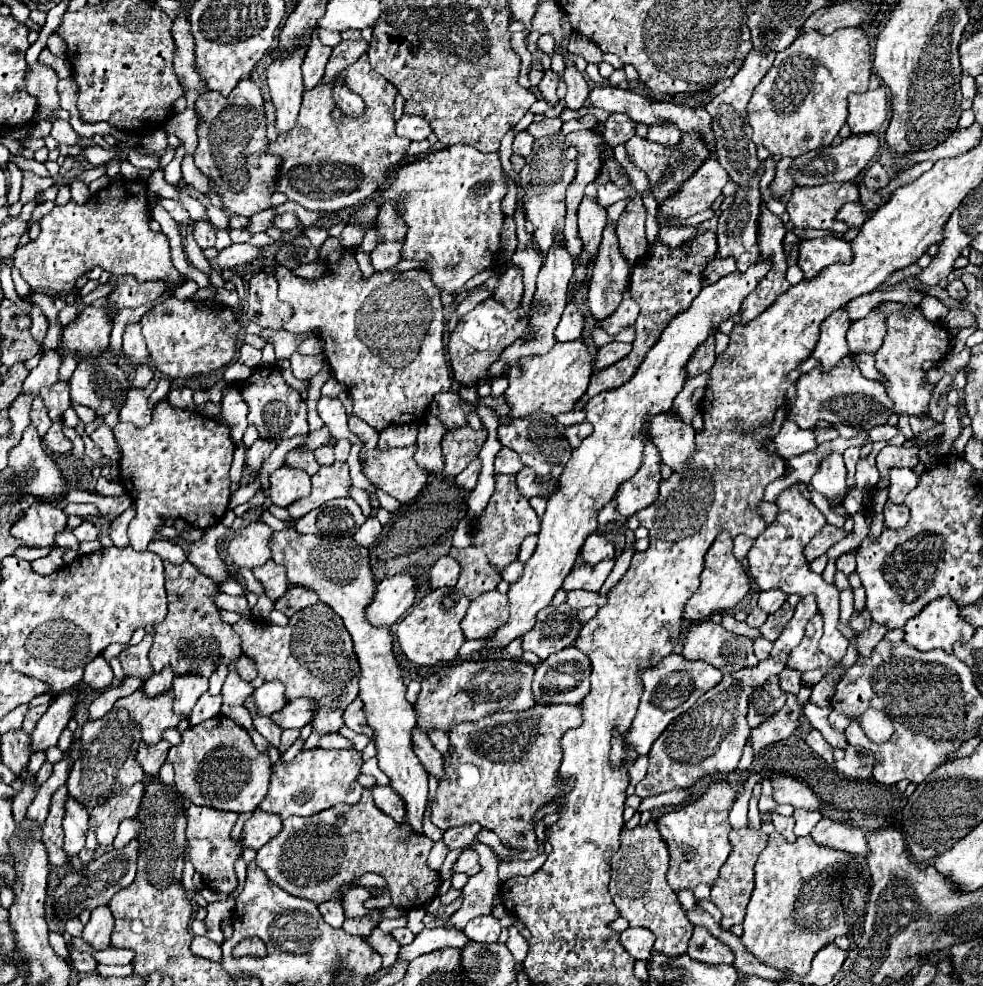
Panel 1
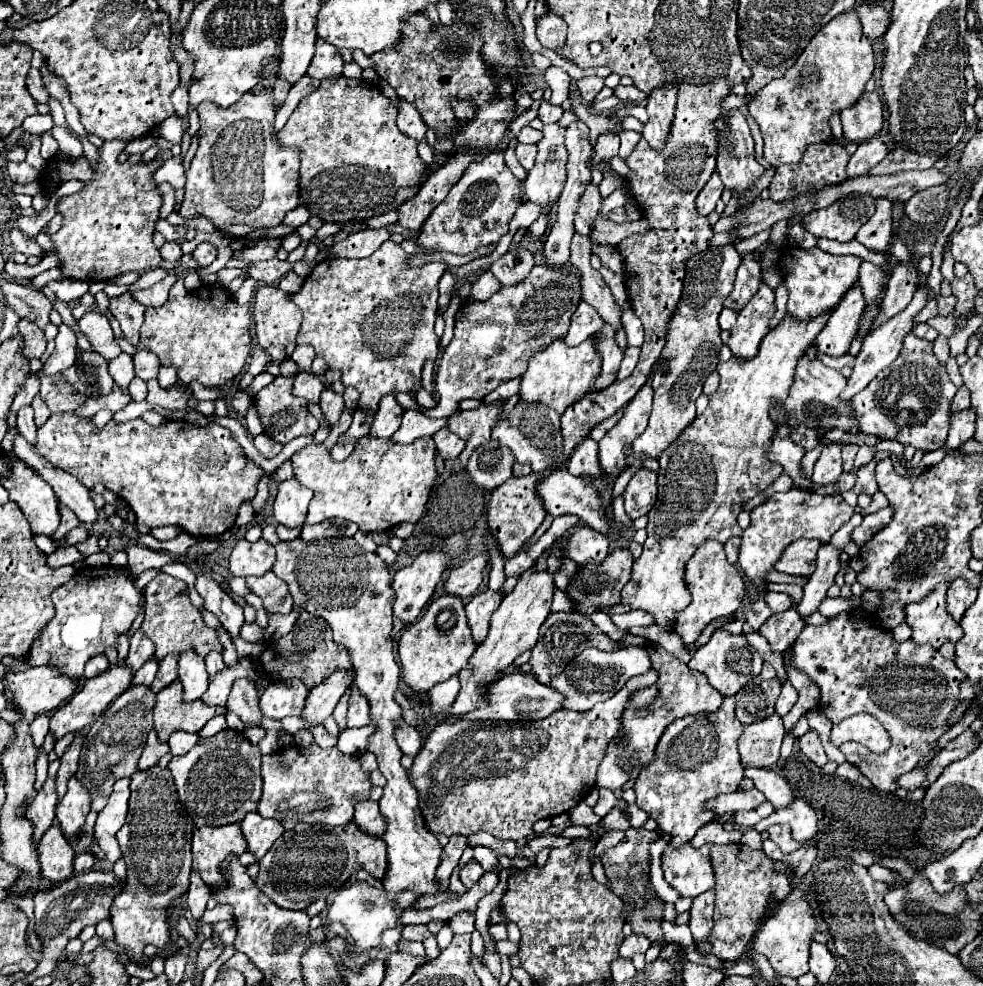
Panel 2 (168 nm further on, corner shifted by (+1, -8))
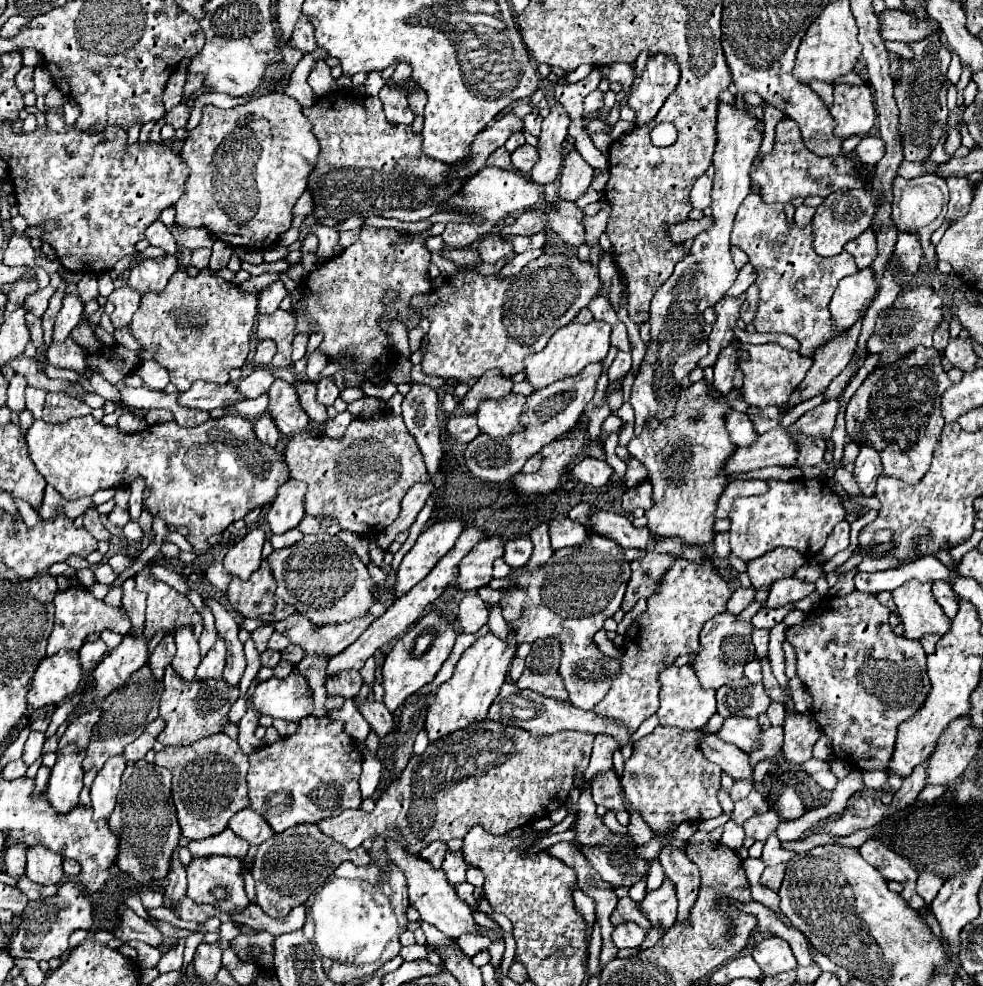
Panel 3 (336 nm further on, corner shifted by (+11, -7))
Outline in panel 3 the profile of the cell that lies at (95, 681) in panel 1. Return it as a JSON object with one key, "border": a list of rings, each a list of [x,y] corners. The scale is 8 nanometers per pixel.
{"border":[[[94,641],[94,643],[84,643],[82,649],[78,651],[78,657],[80,657],[80,665],[82,665],[82,671],[88,673],[92,671],[98,661],[106,655],[106,645],[104,641]]]}

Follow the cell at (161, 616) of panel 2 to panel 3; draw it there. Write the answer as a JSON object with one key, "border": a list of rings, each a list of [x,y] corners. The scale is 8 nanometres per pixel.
{"border":[[[140,571],[136,577],[136,589],[148,595],[146,601],[146,625],[144,625],[144,637],[152,639],[160,631],[166,635],[174,635],[178,627],[190,625],[194,631],[194,637],[198,639],[202,633],[202,617],[194,609],[194,605],[188,601],[188,597],[176,593],[170,585],[152,579],[148,571]]]}

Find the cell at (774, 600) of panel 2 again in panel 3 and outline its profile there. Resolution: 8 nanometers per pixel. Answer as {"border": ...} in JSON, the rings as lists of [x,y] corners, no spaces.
{"border":[[[794,577],[790,579],[780,579],[778,583],[774,583],[770,587],[770,595],[766,599],[766,607],[770,609],[778,609],[778,607],[784,607],[786,603],[794,603],[798,599],[804,599],[808,597],[812,591],[816,589],[816,585],[812,583],[802,583]]]}

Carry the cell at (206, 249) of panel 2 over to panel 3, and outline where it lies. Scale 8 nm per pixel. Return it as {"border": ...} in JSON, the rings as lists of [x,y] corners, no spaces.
{"border":[[[204,247],[194,249],[194,253],[192,253],[192,265],[196,269],[206,269],[208,261],[210,261],[210,249],[204,249]]]}

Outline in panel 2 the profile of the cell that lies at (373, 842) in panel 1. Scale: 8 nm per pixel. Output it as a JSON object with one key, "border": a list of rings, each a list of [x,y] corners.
{"border":[[[354,822],[336,826],[330,832],[328,832],[326,824],[316,824],[316,826],[302,824],[302,828],[296,828],[290,834],[284,832],[258,864],[260,864],[260,874],[258,874],[256,886],[260,890],[264,890],[264,894],[270,900],[274,900],[274,904],[278,904],[280,908],[286,908],[286,910],[306,910],[306,906],[310,906],[318,898],[326,898],[332,890],[340,888],[360,868],[364,868],[366,872],[370,872],[376,878],[382,878],[386,872],[386,844],[382,838],[364,834]]]}

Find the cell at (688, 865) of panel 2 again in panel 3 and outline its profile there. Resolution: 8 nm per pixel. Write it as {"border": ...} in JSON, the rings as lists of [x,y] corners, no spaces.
{"border":[[[664,879],[664,883],[658,889],[648,891],[642,901],[644,915],[650,919],[652,927],[662,927],[662,929],[670,929],[674,925],[676,907],[678,907],[676,885],[670,879]]]}

